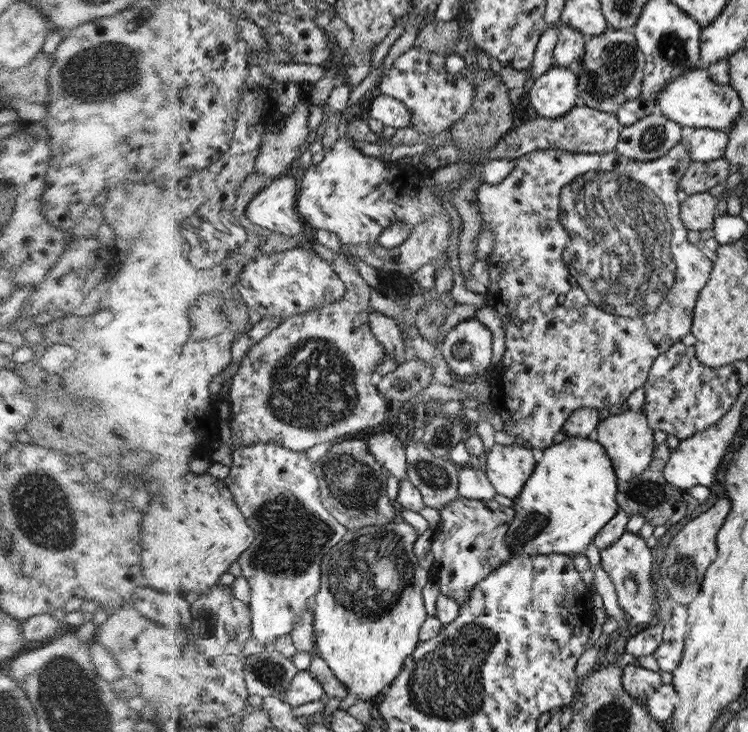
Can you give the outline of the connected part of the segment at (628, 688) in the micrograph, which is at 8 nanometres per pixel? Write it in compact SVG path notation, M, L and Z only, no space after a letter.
M646 664L625 667L621 679L624 690L636 700L645 700L663 684L660 672L646 670Z

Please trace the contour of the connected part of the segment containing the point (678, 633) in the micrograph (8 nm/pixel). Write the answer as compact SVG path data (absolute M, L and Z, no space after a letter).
M675 604L672 617L664 624L661 643L652 654L661 672L671 673L683 658L687 618L685 605Z

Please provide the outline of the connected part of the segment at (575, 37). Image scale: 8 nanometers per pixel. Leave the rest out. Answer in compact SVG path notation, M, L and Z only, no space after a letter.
M568 25L560 27L559 40L554 48L554 64L560 67L570 67L578 65L578 60L582 62L587 51L587 36Z

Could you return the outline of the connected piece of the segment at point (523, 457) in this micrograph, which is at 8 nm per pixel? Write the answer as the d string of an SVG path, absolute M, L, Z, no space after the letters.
M494 443L487 454L485 473L498 494L511 499L522 494L523 487L538 466L532 451L516 443Z

